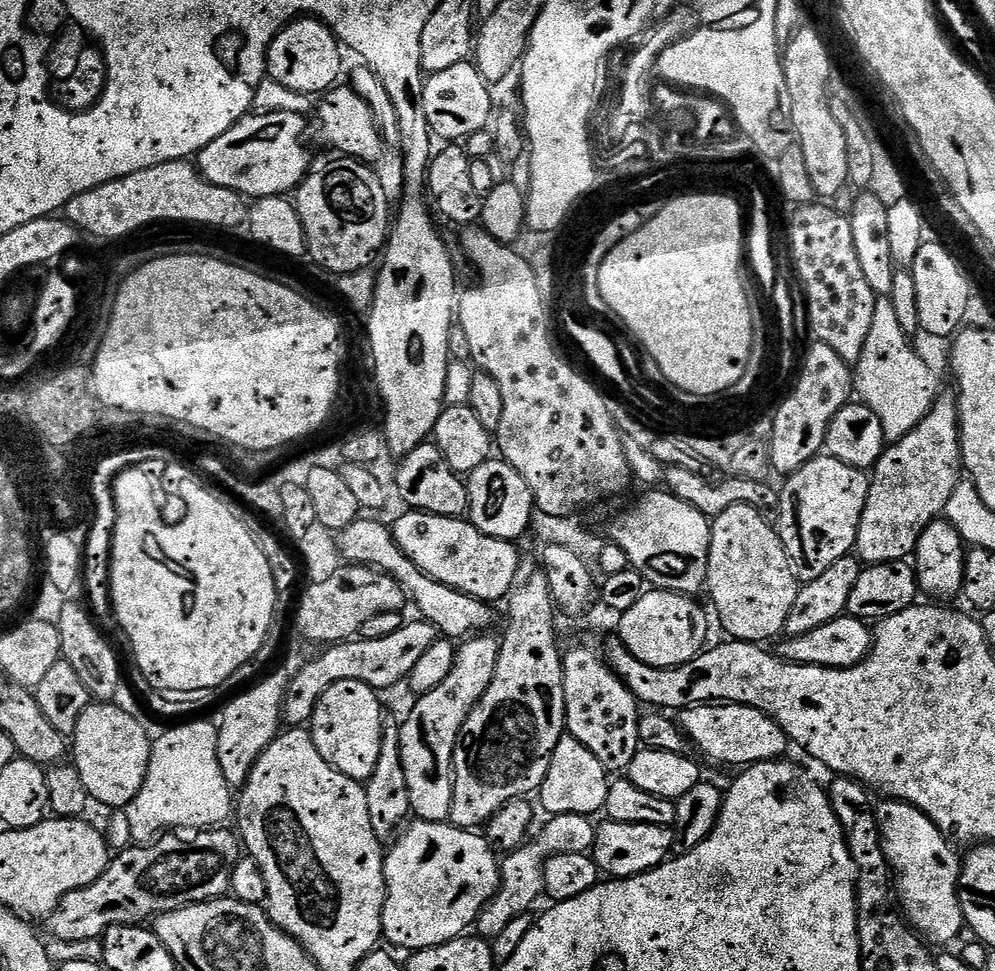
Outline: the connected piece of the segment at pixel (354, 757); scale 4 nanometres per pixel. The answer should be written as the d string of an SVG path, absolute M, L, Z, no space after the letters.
M334 682L334 686L322 694L310 721L318 754L351 780L367 782L370 774L374 774L374 766L378 766L386 717L376 696L379 696L377 689L366 686L366 682Z

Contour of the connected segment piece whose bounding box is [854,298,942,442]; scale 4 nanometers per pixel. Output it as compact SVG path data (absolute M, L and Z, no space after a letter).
M877 299L874 306L874 323L870 326L870 335L866 340L866 346L862 348L862 354L854 365L854 388L858 393L859 403L870 406L874 414L882 422L884 439L888 442L895 442L906 438L928 414L936 402L937 396L941 395L940 380L936 372L916 353L913 341L902 330L898 317L894 315L894 306L891 299Z

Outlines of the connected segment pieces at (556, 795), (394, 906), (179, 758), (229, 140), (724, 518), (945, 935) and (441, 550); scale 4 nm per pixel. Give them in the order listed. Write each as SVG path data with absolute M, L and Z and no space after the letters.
M565 734L560 737L558 746L554 746L550 758L550 770L546 770L546 778L538 793L540 804L548 816L558 814L582 814L595 817L604 812L604 803L608 797L610 772L605 769L594 756L575 737Z
M413 819L391 841L390 847L384 857L382 936L385 941L389 940L393 944L393 949L419 950L445 944L465 935L500 889L501 861L492 845L479 831L458 828L451 822L439 824Z
M192 718L189 724L162 731L161 737L152 741L152 753L148 773L142 782L142 790L128 803L126 813L130 822L130 834L137 845L151 844L169 830L207 830L227 825L234 816L234 789L226 782L222 766L218 766L217 725L208 718Z
M249 114L196 153L194 163L200 175L214 186L238 192L245 198L284 196L299 188L310 171L308 152L304 149L304 123L305 117L298 114Z
M745 504L738 506L730 506L730 510L726 510L721 516L715 517L711 521L712 537L710 538L710 546L708 547L708 582L706 585L707 595L712 595L712 604L716 607L716 616L720 619L720 624L729 633L727 634L734 640L751 640L753 642L768 642L771 636L779 637L784 632L784 623L790 614L790 606L794 606L794 598L798 591L798 581L796 571L793 570L792 564L788 560L786 550L780 541L780 533L769 521L764 519L764 515L758 510L754 510Z
M885 799L876 810L876 817L880 823L880 841L884 847L884 853L888 859L889 869L894 873L894 896L898 901L898 907L907 923L929 945L948 944L956 942L959 938L959 932L966 927L962 906L960 905L960 870L962 867L961 857L956 857L957 849L950 843L948 837L943 836L918 810L909 804L903 804L900 800Z
M404 510L391 529L396 547L418 566L418 570L462 594L489 602L503 601L516 583L522 563L517 545L482 534L467 519Z

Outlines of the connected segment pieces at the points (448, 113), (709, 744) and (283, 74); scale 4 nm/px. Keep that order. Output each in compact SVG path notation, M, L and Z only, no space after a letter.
M472 62L431 73L425 79L422 90L422 106L426 110L428 131L437 141L444 140L440 142L464 142L479 137L479 132L489 127L494 116L491 91L493 89L488 81L482 78Z
M696 704L679 713L678 723L687 739L704 756L720 764L751 766L779 760L790 748L788 735L762 710L741 704Z
M300 16L280 29L268 48L267 79L286 86L286 90L298 90L309 94L327 93L337 87L344 60L340 57L342 45L336 35L322 21L310 16Z

